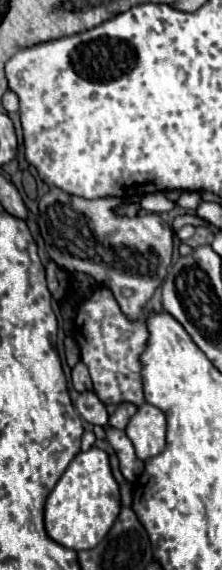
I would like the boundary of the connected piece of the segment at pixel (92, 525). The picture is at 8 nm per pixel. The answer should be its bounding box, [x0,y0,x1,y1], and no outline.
[44,448,120,552]

